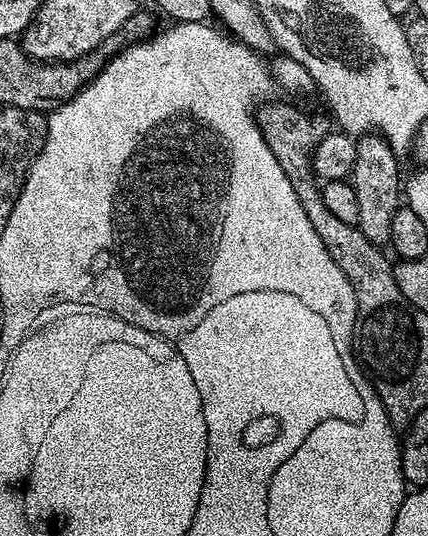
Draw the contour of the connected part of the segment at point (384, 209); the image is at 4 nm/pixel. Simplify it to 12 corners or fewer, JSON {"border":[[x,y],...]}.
{"border":[[358,137],[351,175],[356,226],[384,247],[403,205],[398,155]]}

